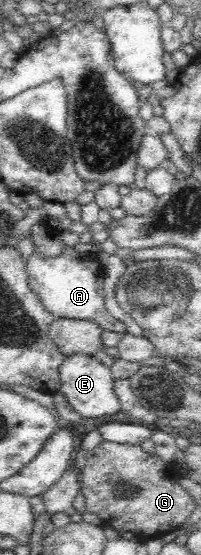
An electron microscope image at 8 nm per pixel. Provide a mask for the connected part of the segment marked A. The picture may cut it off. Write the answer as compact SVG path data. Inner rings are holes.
M46 222L37 223L32 229L26 256L29 285L49 313L60 319L94 321L103 331L126 332L126 326L112 318L106 310L103 276L105 268L97 254L81 253L63 243L59 229Z

